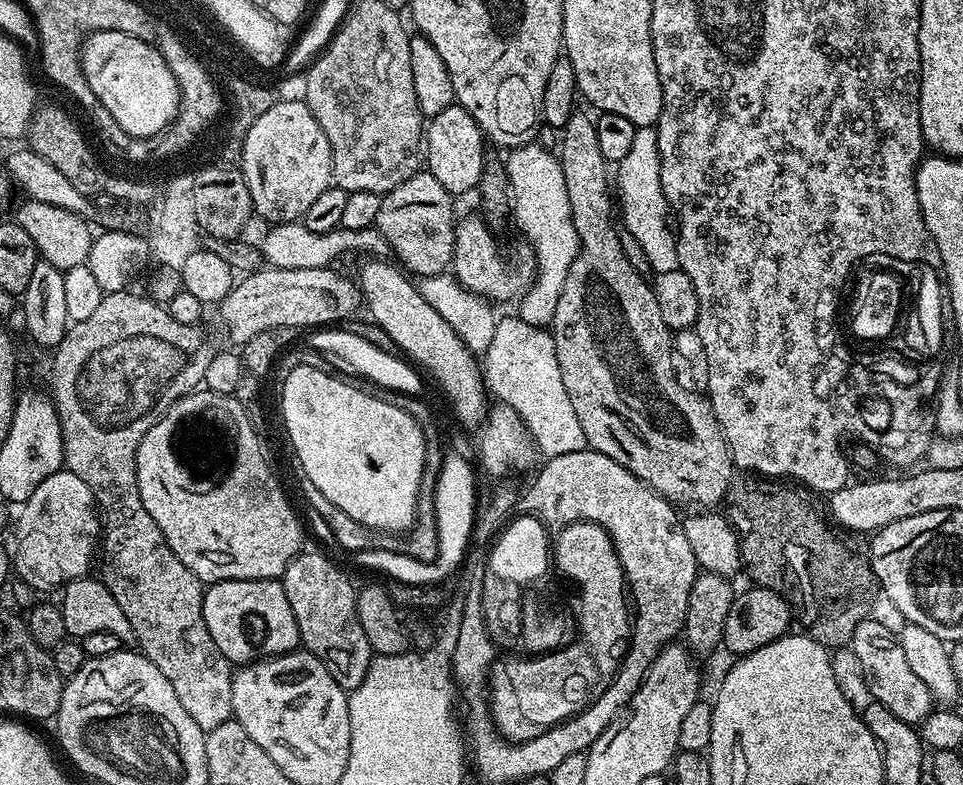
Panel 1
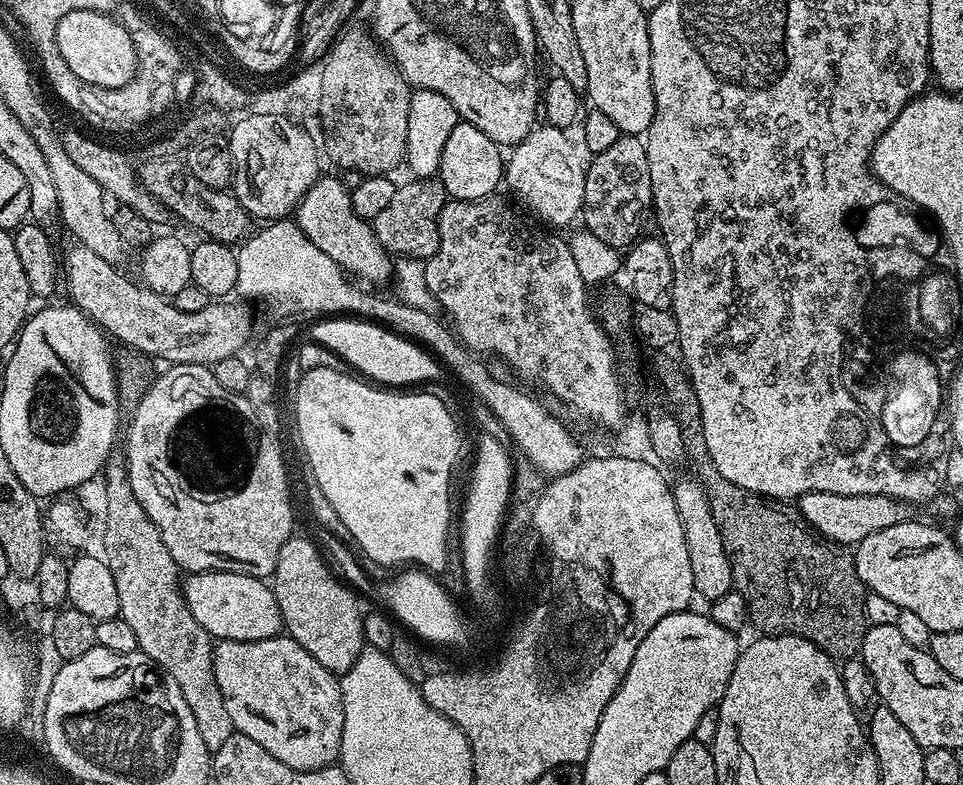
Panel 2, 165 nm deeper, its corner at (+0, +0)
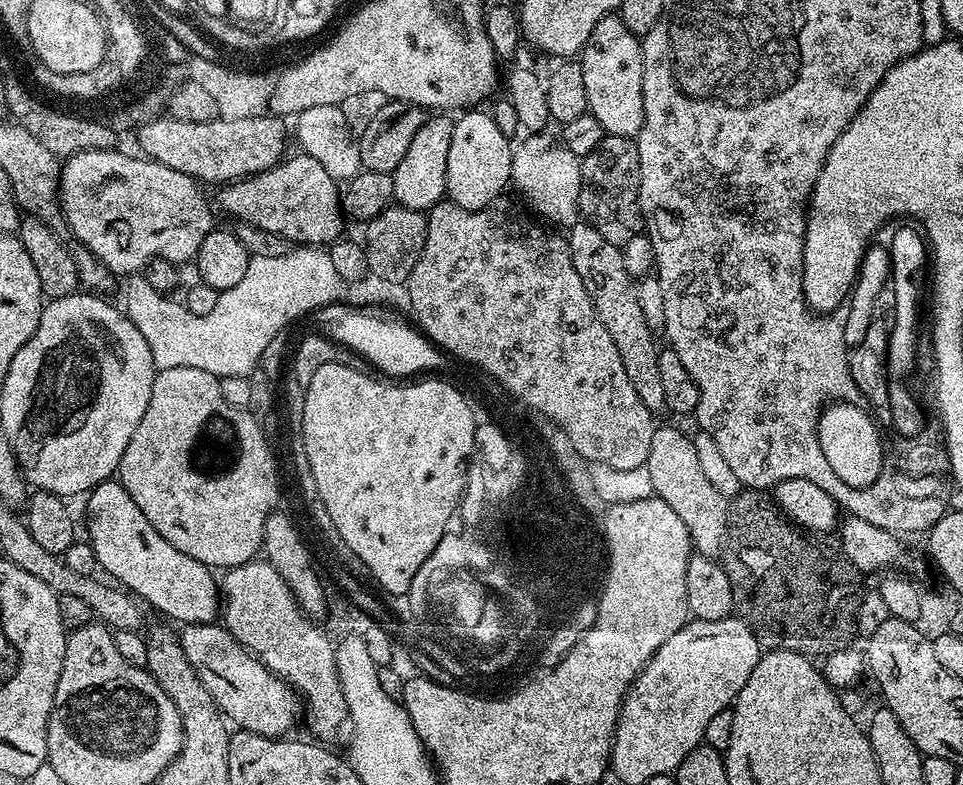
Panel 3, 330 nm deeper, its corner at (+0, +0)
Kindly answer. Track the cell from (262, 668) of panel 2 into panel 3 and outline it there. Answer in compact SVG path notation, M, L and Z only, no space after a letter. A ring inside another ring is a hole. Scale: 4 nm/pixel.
M223 623L185 624L178 635L186 662L194 666L216 705L237 729L277 738L291 733L288 731L302 716L302 701L296 689L279 676L272 675L260 657L243 648Z

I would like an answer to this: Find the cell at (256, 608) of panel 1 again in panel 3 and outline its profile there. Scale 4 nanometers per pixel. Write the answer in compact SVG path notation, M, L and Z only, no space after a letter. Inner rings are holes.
M119 479L103 480L97 488L87 493L88 500L88 536L87 543L91 544L96 563L101 569L105 568L117 585L123 586L133 596L139 598L145 605L157 608L164 616L177 620L177 625L185 624L210 624L217 619L222 608L222 596L218 591L218 580L213 569L208 568L202 562L190 558L190 554L182 554L182 550L174 550L150 522L146 522L146 514L138 510L134 498L126 494L126 490L120 485Z

